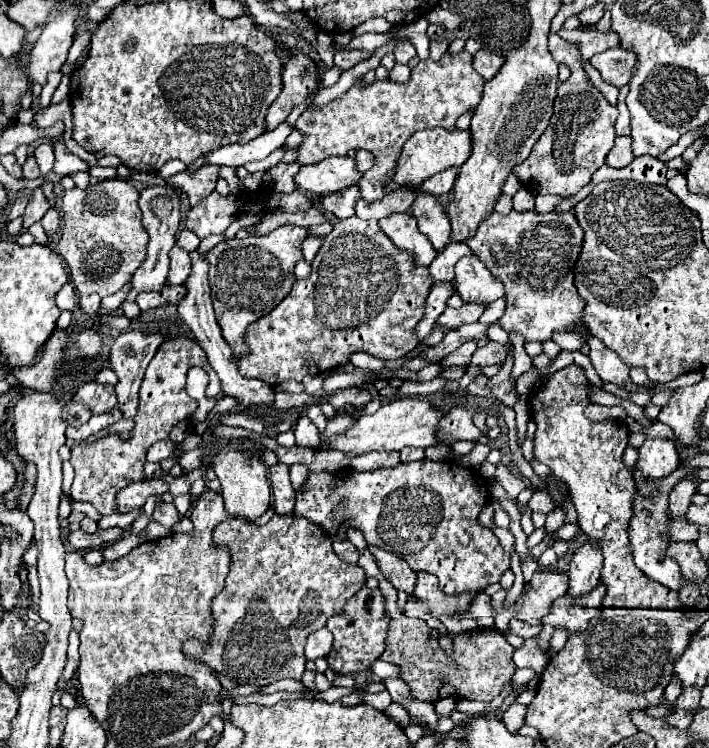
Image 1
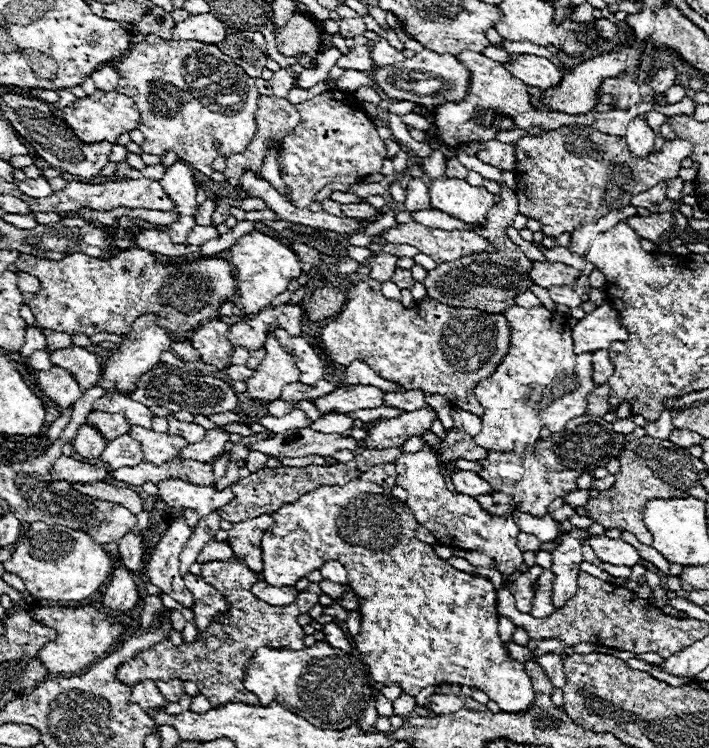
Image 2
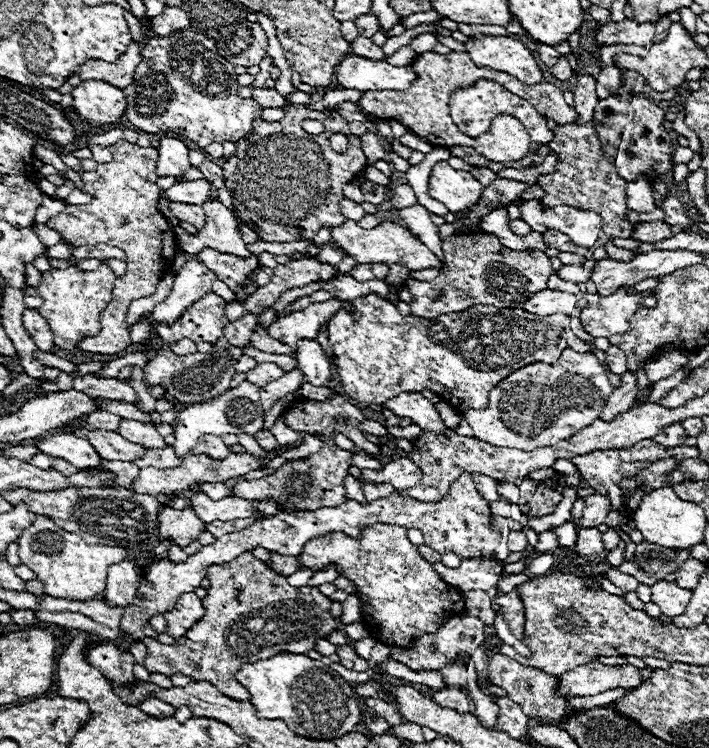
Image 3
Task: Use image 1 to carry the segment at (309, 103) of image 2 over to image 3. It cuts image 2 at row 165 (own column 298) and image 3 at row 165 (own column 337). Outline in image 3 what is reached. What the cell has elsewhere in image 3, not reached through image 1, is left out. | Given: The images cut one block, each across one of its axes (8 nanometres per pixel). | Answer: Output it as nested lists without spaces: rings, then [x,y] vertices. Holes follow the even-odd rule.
[[[296,104],[296,106],[292,106],[292,108],[288,110],[288,114],[286,114],[280,122],[266,122],[266,120],[262,120],[262,118],[254,120],[254,132],[250,132],[244,140],[238,140],[238,142],[236,142],[236,154],[234,154],[230,160],[226,160],[226,162],[222,164],[222,170],[224,170],[224,182],[226,182],[226,188],[232,192],[234,204],[238,202],[236,218],[238,218],[238,224],[240,224],[240,226],[244,224],[246,218],[250,218],[254,224],[260,226],[260,230],[256,230],[260,240],[268,240],[268,242],[296,242],[296,240],[308,240],[308,238],[314,238],[316,232],[318,232],[322,226],[340,226],[340,224],[344,224],[346,218],[344,218],[342,212],[340,212],[340,200],[344,198],[342,188],[344,188],[346,184],[350,184],[358,174],[362,174],[362,172],[366,170],[366,166],[368,166],[368,164],[366,164],[366,156],[364,156],[364,152],[362,152],[362,142],[360,142],[360,138],[350,134],[348,122],[346,122],[336,110],[330,110],[330,108],[326,108],[326,110],[310,110],[310,108],[306,108],[304,104]],[[308,118],[322,122],[326,130],[324,130],[322,134],[318,134],[318,136],[312,136],[312,134],[304,132],[302,126],[300,126],[300,122],[302,122],[302,120],[308,120]],[[334,132],[344,132],[344,134],[348,134],[348,138],[350,138],[350,148],[348,148],[344,154],[338,154],[338,152],[334,152],[334,150],[328,146],[328,136],[334,134]]]

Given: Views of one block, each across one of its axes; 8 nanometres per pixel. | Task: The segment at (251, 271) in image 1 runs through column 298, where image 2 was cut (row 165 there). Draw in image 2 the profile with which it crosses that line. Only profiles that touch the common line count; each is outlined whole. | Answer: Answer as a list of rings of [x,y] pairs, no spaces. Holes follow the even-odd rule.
[[[260,96],[258,100],[258,112],[256,112],[256,136],[252,140],[252,144],[240,152],[240,154],[234,154],[234,156],[228,156],[226,158],[226,170],[224,170],[224,176],[226,180],[236,188],[238,182],[240,182],[240,176],[244,174],[244,170],[252,170],[252,172],[260,172],[260,166],[262,166],[262,158],[268,150],[268,146],[272,142],[280,144],[282,138],[292,132],[292,128],[296,128],[296,124],[300,122],[300,114],[294,110],[294,106],[284,100],[284,98],[278,98],[278,96]]]

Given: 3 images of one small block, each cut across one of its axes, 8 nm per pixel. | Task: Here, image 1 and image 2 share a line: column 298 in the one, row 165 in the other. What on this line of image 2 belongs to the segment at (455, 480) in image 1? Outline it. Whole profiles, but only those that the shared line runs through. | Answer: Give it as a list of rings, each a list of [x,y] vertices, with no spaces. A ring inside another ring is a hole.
[[[494,139],[480,143],[478,151],[490,151],[476,152],[476,158],[482,160],[484,164],[496,166],[502,172],[514,172],[514,166],[516,166],[514,144],[502,144]]]

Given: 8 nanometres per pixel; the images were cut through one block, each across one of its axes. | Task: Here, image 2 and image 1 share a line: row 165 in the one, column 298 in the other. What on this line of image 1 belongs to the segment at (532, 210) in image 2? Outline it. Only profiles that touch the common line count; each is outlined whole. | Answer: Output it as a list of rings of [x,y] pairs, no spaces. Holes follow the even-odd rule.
[[[274,514],[272,520],[264,526],[256,526],[252,522],[246,522],[246,520],[238,520],[238,518],[230,518],[230,520],[224,520],[220,522],[216,528],[214,528],[214,544],[216,546],[228,546],[230,550],[230,572],[228,572],[228,578],[226,578],[226,586],[224,590],[212,600],[212,616],[214,616],[214,634],[210,638],[208,644],[200,644],[198,640],[186,640],[184,642],[184,652],[192,658],[198,658],[202,660],[204,664],[208,664],[212,670],[216,670],[218,674],[224,674],[228,676],[230,680],[234,680],[236,684],[252,684],[252,686],[266,686],[266,684],[272,684],[272,682],[278,682],[278,680],[284,680],[284,678],[294,678],[294,680],[300,680],[302,674],[304,674],[304,664],[306,664],[306,656],[304,656],[304,640],[310,632],[318,630],[318,628],[324,628],[326,626],[326,620],[330,616],[336,616],[338,612],[342,612],[344,604],[348,602],[348,598],[352,598],[366,582],[366,574],[360,566],[356,564],[348,564],[348,562],[342,562],[334,550],[332,550],[332,540],[330,540],[330,534],[324,532],[320,526],[316,526],[314,522],[306,520],[306,518],[300,518],[296,514],[288,514],[288,516],[278,516]]]

